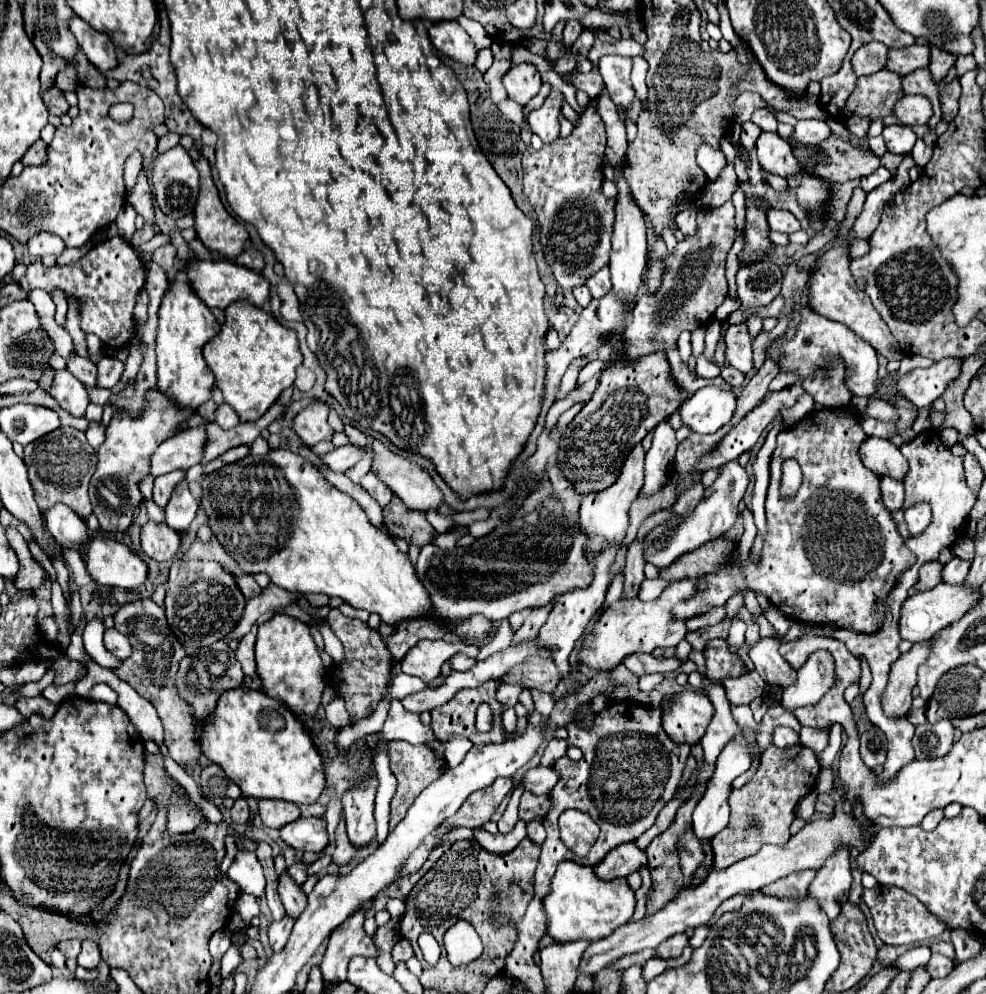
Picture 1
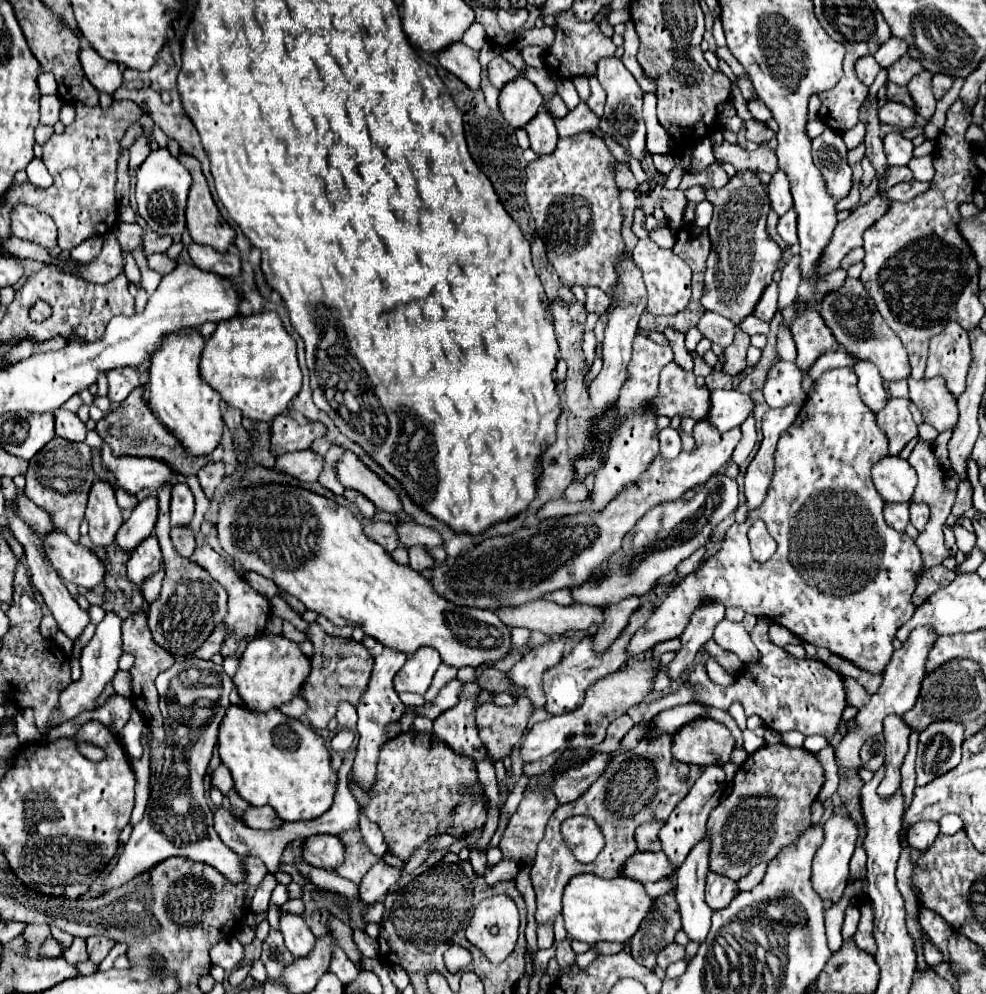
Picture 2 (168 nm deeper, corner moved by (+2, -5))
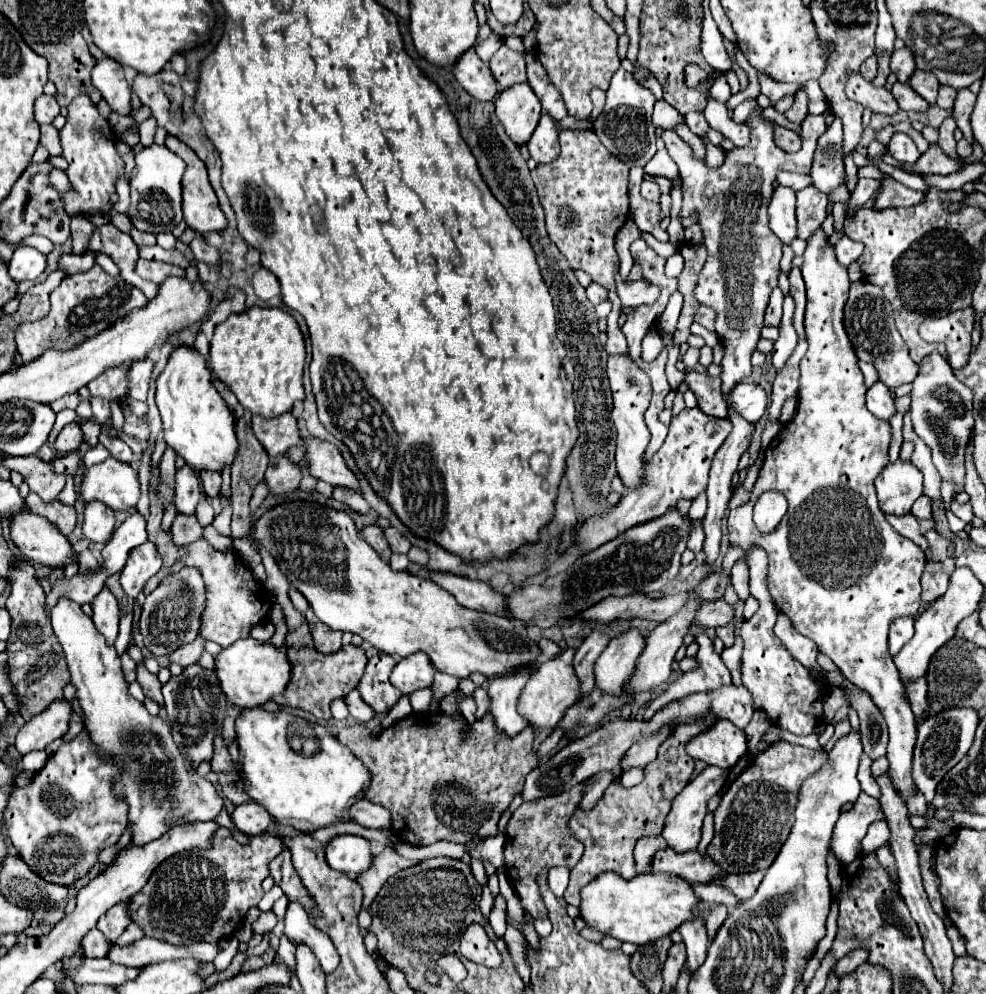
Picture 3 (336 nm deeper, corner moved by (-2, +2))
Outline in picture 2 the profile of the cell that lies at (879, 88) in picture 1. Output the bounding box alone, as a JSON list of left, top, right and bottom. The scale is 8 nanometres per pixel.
[886,83,914,107]

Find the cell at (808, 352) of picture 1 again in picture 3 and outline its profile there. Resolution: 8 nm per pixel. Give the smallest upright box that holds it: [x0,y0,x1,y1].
[866,382,894,420]

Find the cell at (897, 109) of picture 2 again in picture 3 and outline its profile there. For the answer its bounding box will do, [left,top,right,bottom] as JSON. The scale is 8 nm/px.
[846,72,898,114]

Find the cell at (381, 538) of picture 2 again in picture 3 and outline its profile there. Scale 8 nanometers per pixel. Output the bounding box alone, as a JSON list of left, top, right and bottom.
[360,526,392,562]

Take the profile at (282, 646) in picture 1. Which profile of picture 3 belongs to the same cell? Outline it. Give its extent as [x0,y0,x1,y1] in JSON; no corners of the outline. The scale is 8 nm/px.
[214,638,290,708]

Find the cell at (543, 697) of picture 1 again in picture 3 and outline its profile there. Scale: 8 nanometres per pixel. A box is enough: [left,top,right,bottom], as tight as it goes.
[336,712,538,846]

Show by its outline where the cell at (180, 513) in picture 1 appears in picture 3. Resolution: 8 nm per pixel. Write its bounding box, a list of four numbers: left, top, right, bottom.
[176,466,202,514]

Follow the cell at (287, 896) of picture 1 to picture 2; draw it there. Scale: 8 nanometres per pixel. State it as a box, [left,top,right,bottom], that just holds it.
[280,913,316,959]

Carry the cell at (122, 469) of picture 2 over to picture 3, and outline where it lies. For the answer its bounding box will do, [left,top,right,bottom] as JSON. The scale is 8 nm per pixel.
[80,458,140,512]

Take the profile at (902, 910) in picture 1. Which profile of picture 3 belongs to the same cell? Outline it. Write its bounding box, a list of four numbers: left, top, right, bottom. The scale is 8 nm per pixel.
[836,950,868,978]

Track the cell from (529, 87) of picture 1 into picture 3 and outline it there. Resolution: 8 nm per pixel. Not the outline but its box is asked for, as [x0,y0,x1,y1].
[494,84,540,146]

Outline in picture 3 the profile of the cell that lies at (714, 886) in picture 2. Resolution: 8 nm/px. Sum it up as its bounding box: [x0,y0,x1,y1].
[698,812,714,852]

